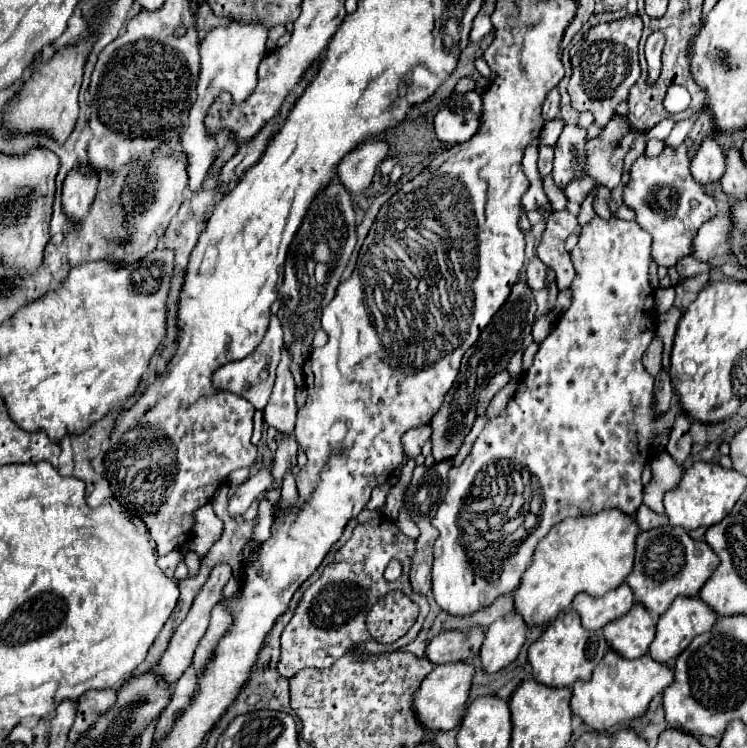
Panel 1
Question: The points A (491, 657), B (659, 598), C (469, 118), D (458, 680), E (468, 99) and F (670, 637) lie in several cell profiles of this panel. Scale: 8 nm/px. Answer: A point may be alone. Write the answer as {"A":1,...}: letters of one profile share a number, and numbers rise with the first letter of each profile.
{"A":1,"B":2,"C":3,"D":4,"E":3,"F":5}

